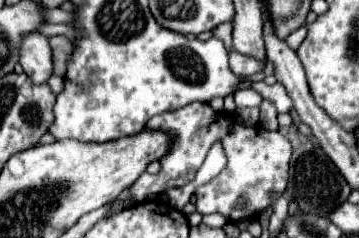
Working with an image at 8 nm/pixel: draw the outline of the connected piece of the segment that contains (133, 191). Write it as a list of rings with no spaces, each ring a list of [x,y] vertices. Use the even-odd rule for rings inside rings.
[[[188,104],[186,108],[180,108],[178,112],[164,112],[158,114],[146,124],[146,128],[154,130],[164,130],[174,136],[170,152],[160,160],[162,168],[158,174],[148,174],[144,172],[136,184],[130,188],[130,198],[134,204],[140,204],[148,200],[150,196],[162,194],[170,186],[184,186],[190,180],[194,180],[198,168],[202,166],[210,146],[216,140],[222,140],[228,164],[226,168],[206,186],[196,188],[196,198],[198,198],[198,210],[202,214],[210,212],[220,212],[224,214],[230,222],[236,222],[240,218],[256,216],[262,212],[266,206],[270,206],[270,194],[268,192],[284,192],[288,184],[288,170],[290,170],[290,156],[292,156],[292,146],[290,142],[280,134],[280,132],[268,132],[262,126],[244,126],[234,120],[234,116],[214,112],[210,104]],[[244,196],[248,200],[246,210],[238,210],[234,204],[236,200]]]

